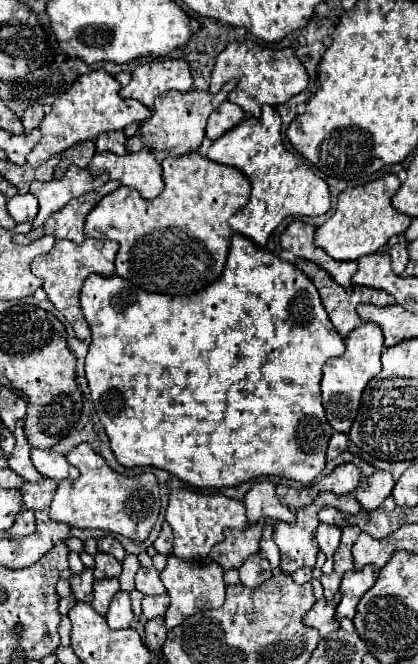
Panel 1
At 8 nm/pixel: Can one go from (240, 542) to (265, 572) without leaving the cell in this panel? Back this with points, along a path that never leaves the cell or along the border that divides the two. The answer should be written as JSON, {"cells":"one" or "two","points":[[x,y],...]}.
{"cells":"two","points":[[239,570],[239,568],[244,564],[244,561],[246,561],[246,559],[248,559],[250,555],[258,554]]}

